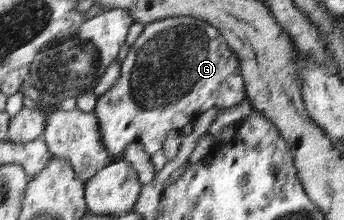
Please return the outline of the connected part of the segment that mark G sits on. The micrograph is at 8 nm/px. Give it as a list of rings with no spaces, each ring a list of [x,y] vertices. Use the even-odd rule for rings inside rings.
[[[192,16],[163,18],[147,23],[139,38],[130,46],[123,60],[119,79],[106,94],[98,97],[94,113],[101,124],[102,141],[114,160],[121,160],[127,146],[141,143],[150,155],[162,150],[162,144],[171,130],[193,124],[193,120],[210,108],[231,109],[247,100],[245,76],[241,60],[230,49],[218,27]]]

